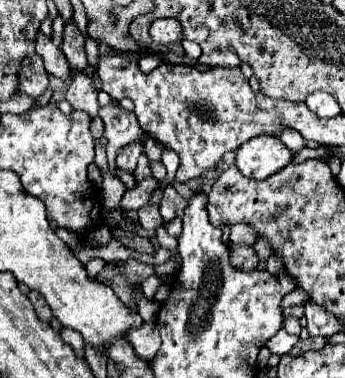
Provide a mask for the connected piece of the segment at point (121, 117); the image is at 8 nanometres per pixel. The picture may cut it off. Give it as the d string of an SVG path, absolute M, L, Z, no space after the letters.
M107 105L99 109L99 117L105 123L105 137L109 139L107 145L107 159L109 159L109 171L113 177L117 177L117 165L115 165L115 155L123 145L141 141L143 131L135 119L133 111L125 111L119 105Z

